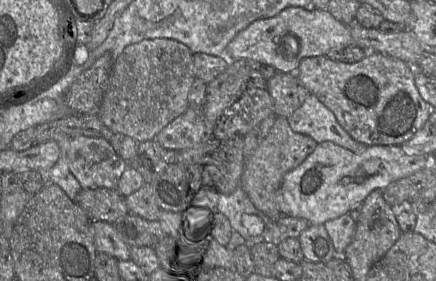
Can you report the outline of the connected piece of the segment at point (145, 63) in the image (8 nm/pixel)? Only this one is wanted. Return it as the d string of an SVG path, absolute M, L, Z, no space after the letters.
M168 38L144 39L130 44L116 59L112 59L111 72L97 115L114 133L127 135L137 142L154 140L165 126L187 111L188 94L195 79L193 52L185 44Z

